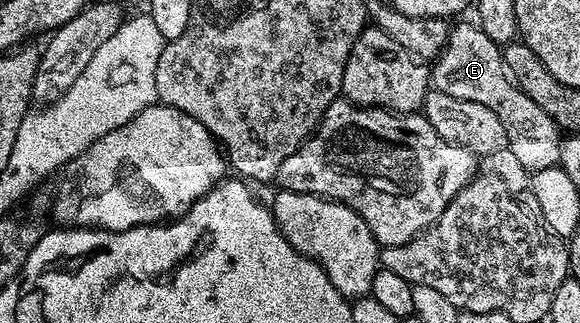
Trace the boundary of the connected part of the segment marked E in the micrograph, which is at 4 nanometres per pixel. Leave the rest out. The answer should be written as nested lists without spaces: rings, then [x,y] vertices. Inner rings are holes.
[[[475,21],[460,22],[451,27],[448,42],[444,51],[431,63],[430,86],[438,92],[446,92],[446,96],[458,96],[462,100],[474,100],[478,104],[486,104],[498,120],[502,120],[502,128],[506,128],[508,149],[518,156],[518,164],[522,164],[529,172],[545,170],[557,165],[560,161],[560,144],[562,131],[556,121],[526,92],[516,87],[515,82],[504,71],[504,56],[501,47],[497,46],[490,36],[481,34]]]

